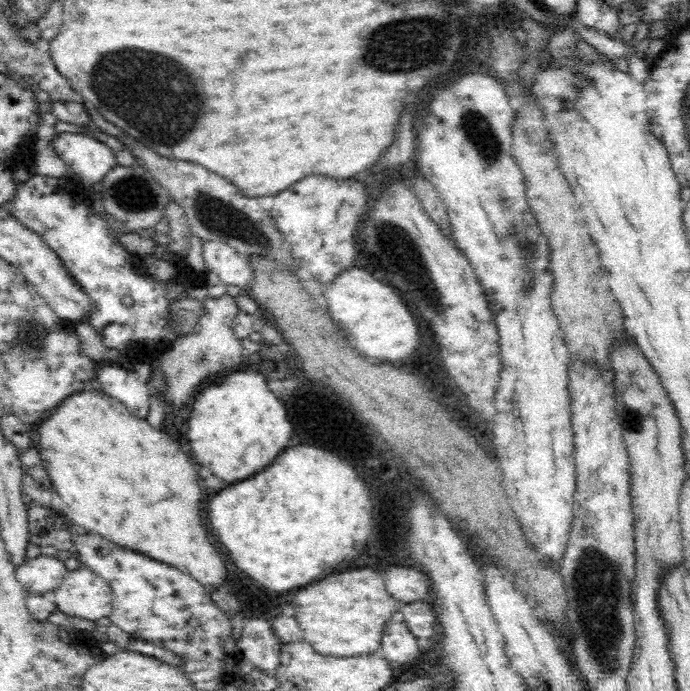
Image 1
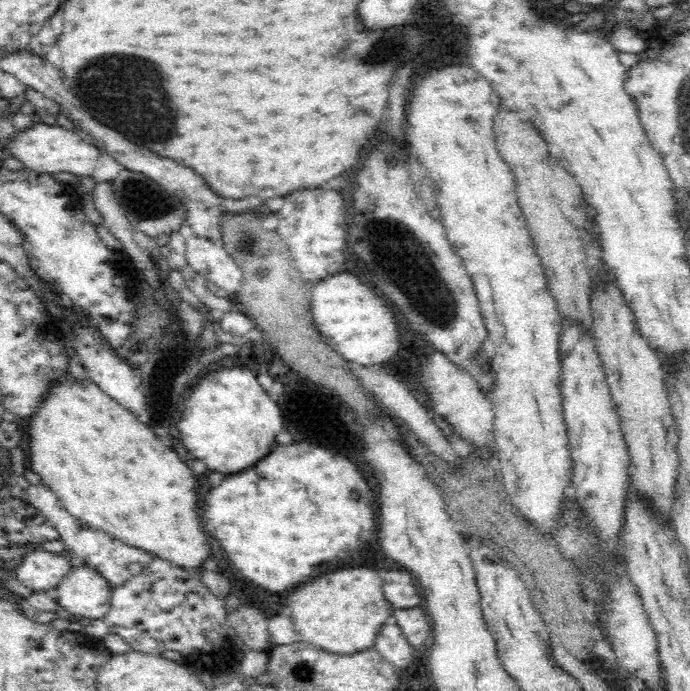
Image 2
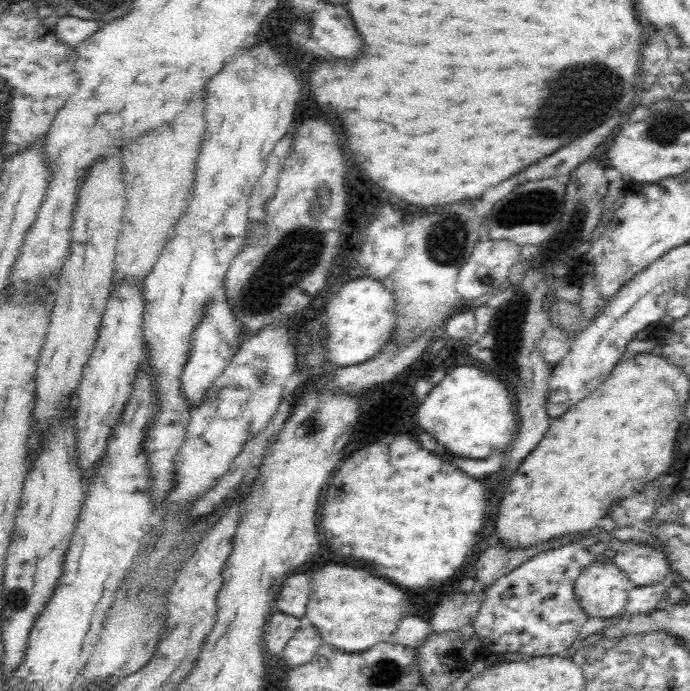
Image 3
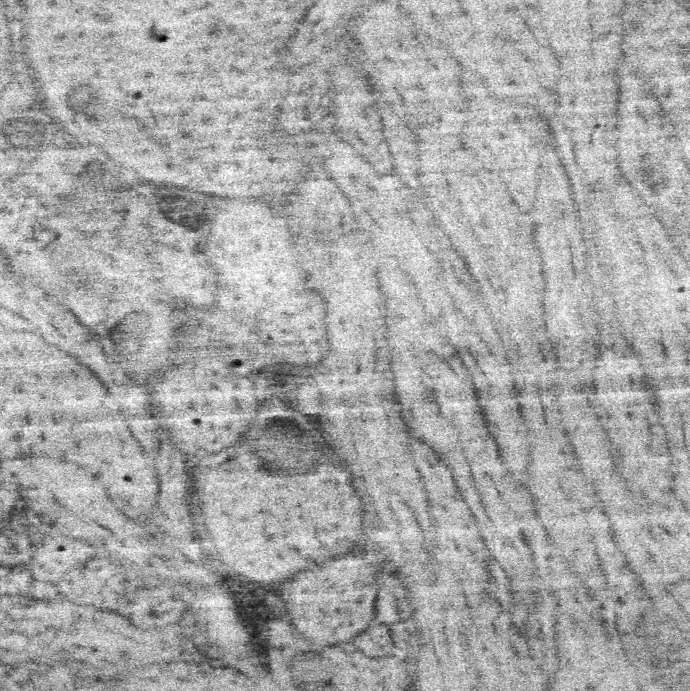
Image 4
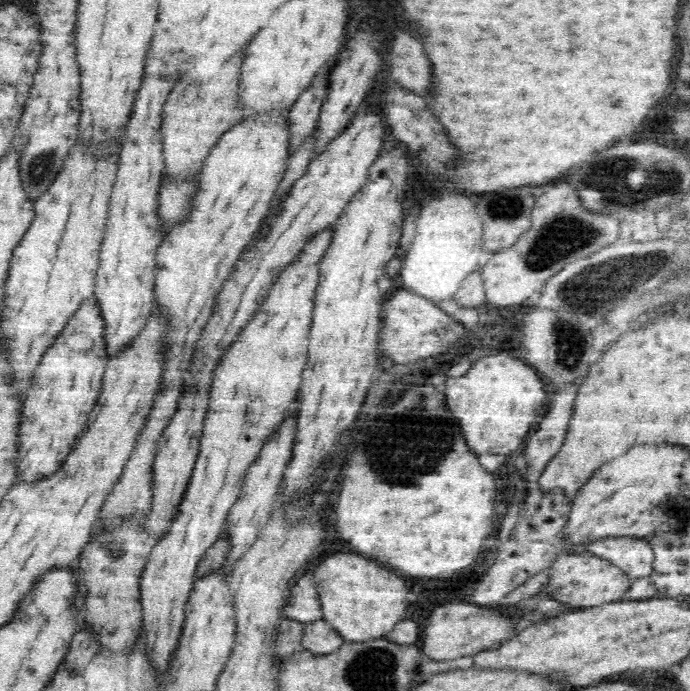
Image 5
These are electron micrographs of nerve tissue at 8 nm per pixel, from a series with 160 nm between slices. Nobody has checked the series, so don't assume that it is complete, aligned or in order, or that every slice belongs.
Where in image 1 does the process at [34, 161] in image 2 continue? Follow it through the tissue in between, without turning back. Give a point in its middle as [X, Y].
[90, 159]

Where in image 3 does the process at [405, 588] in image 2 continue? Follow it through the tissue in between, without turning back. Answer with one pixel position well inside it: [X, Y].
[291, 600]

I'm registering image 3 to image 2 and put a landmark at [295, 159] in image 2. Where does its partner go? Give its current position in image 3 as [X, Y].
[394, 159]

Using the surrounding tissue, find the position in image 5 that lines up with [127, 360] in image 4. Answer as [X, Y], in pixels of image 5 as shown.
[562, 360]

